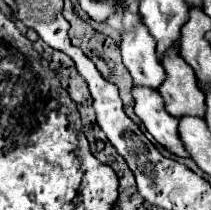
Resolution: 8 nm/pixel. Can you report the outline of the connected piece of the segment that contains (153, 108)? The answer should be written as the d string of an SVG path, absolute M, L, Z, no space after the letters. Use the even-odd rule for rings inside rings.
M134 88L132 94L136 96L136 116L154 136L154 140L174 156L190 158L178 134L178 120L166 112L162 96L158 92L148 92L148 88Z

